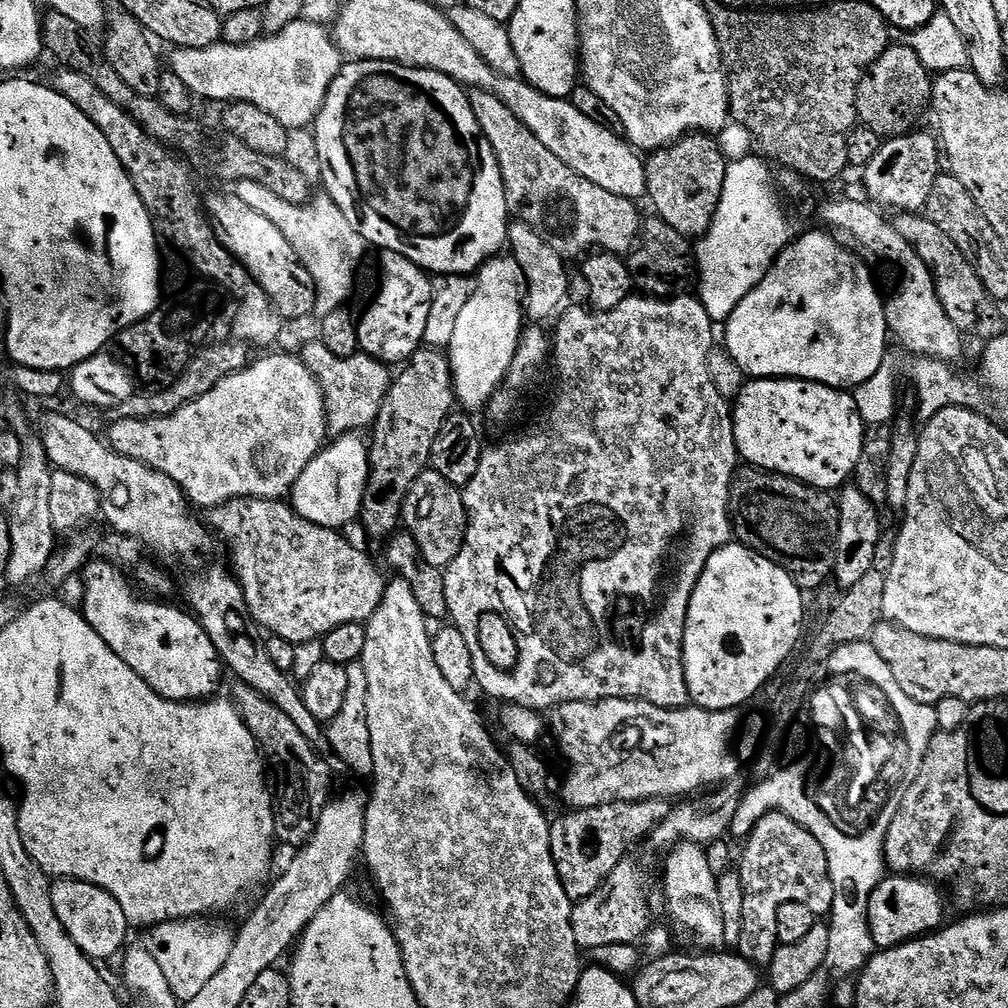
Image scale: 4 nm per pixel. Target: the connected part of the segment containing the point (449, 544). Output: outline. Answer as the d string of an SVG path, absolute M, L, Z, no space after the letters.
M431 470L421 472L417 480L408 487L402 524L414 538L414 542L418 542L418 550L422 550L422 558L426 558L430 566L441 570L447 568L462 550L468 529L468 511L464 505L463 491L442 478L442 474Z

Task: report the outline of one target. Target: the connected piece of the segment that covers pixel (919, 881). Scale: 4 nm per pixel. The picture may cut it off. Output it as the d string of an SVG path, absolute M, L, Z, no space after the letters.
M888 874L868 899L866 923L877 949L893 948L937 931L945 923L944 900L931 879L915 874Z

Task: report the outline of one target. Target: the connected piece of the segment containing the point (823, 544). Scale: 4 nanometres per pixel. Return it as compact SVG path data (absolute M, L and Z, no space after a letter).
M774 472L777 480L748 480L748 484L740 484L736 488L736 496L728 496L728 514L732 518L732 531L735 539L747 548L760 552L770 558L775 564L781 564L786 570L796 572L800 576L802 590L816 588L824 579L831 577L836 562L836 535L840 525L840 509L837 501L832 500L827 491L822 488L812 488L795 480L788 484L788 476Z

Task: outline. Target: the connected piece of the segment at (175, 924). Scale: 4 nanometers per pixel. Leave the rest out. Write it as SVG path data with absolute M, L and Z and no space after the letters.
M188 917L184 920L167 920L143 931L141 947L156 960L179 1003L190 1001L218 974L225 965L224 957L232 947L231 931L207 917Z

